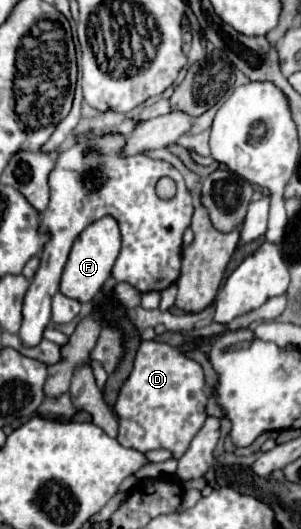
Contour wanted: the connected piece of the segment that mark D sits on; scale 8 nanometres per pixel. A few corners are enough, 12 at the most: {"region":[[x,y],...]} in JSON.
{"region":[[142,342],[116,440],[180,458],[206,422],[204,370]]}

